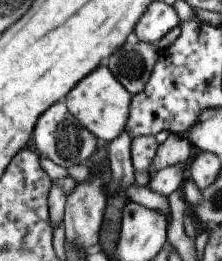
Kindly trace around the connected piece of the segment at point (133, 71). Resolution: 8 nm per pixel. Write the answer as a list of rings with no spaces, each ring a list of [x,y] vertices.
[[[124,41],[118,50],[108,56],[105,65],[126,92],[135,95],[147,83],[157,51],[152,43],[137,41],[130,44]]]

